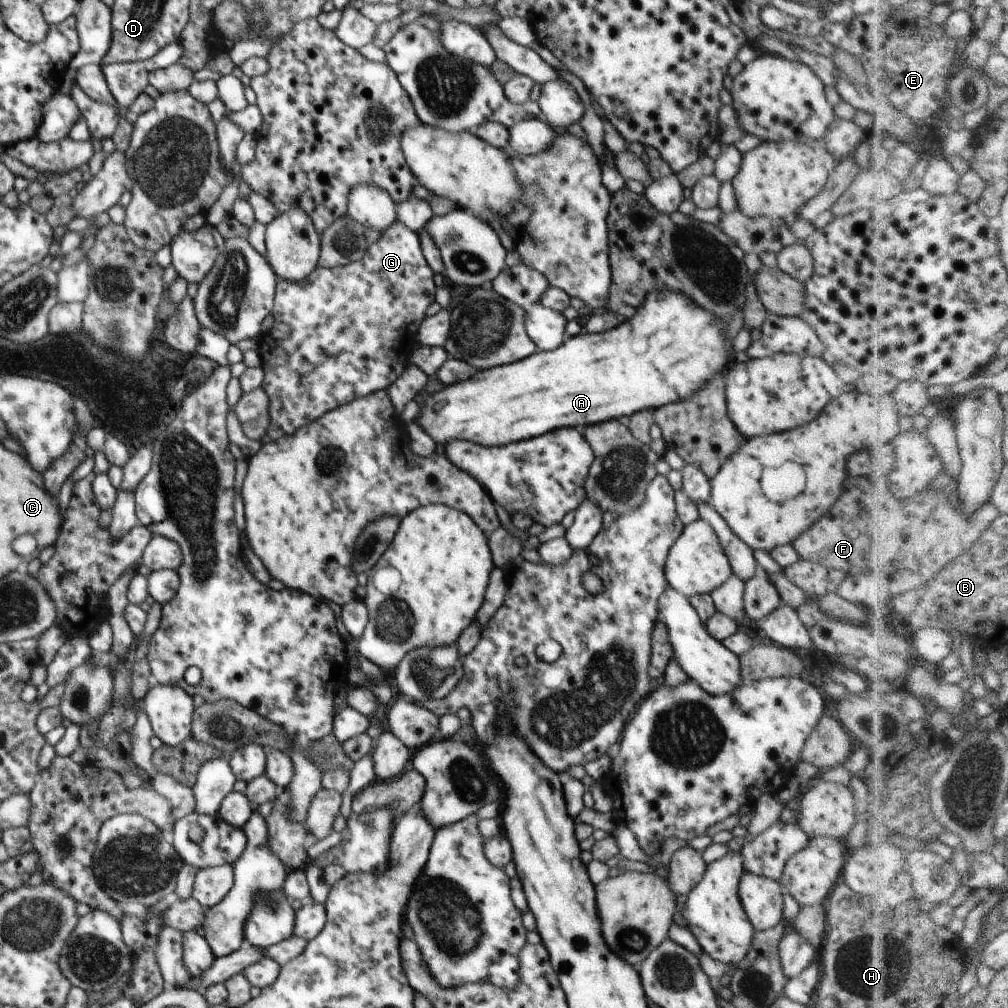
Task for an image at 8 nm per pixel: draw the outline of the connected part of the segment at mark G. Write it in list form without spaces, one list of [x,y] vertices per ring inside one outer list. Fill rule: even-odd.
[[[400,221],[391,224],[382,234],[378,241],[366,249],[364,256],[359,261],[348,263],[344,266],[334,268],[324,268],[317,266],[312,274],[309,274],[300,282],[278,282],[275,286],[275,299],[273,302],[274,317],[273,327],[269,334],[258,336],[258,350],[261,356],[261,367],[264,371],[262,388],[268,395],[271,416],[273,424],[268,425],[267,431],[262,438],[261,443],[274,442],[282,437],[294,434],[302,426],[306,426],[309,422],[315,421],[318,416],[322,416],[328,410],[334,410],[336,406],[342,406],[365,396],[374,394],[376,391],[387,390],[387,388],[402,376],[408,364],[413,351],[418,347],[417,330],[420,323],[427,316],[427,308],[435,301],[434,284],[435,272],[428,266],[424,258],[419,234],[411,231],[407,226],[404,226]]]

